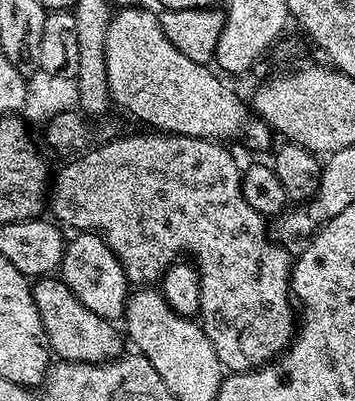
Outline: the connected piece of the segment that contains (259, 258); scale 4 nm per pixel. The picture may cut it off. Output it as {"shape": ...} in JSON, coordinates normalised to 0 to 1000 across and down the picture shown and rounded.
{"shape":[[[417,334],[428,337],[315,347],[262,377],[239,374],[228,397],[186,409],[144,459],[141,526],[183,569],[206,566],[206,579],[268,576],[290,586],[372,711],[448,708],[482,656],[541,636],[530,641],[563,686],[569,721],[558,796],[580,840],[592,840],[592,860],[603,860],[603,880],[614,880],[614,900],[654,930],[718,925],[797,885],[839,825],[839,786],[823,778],[828,738],[817,723],[825,638],[786,616],[800,611],[755,599],[746,539],[693,511],[676,459],[679,409],[665,409],[628,354]]]}

